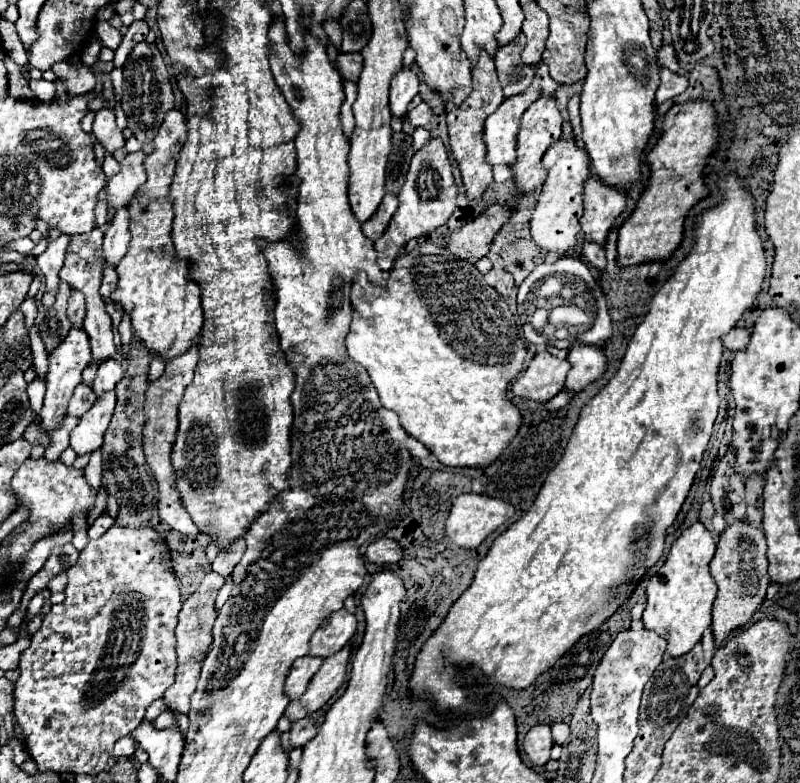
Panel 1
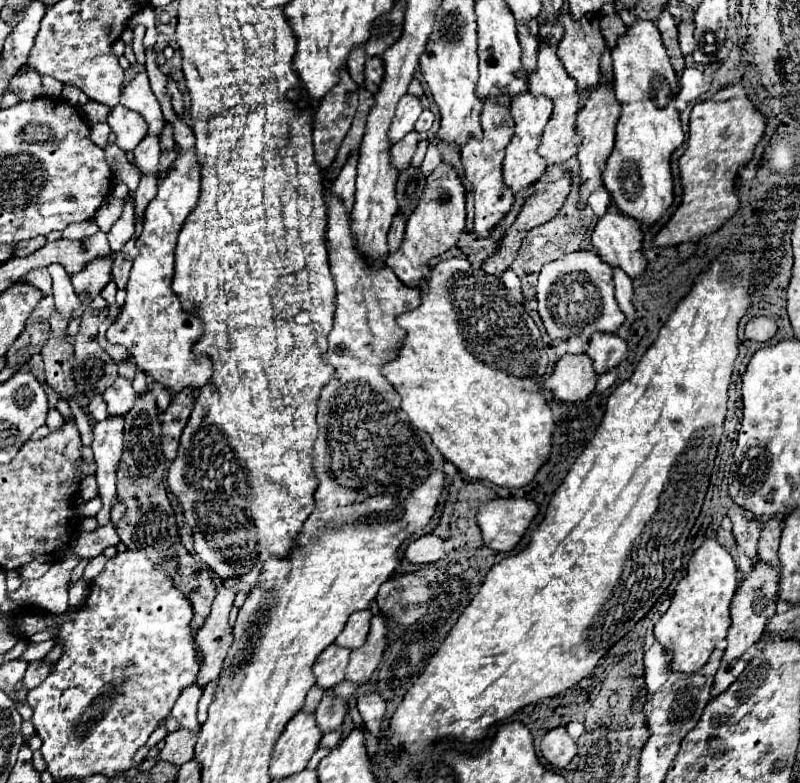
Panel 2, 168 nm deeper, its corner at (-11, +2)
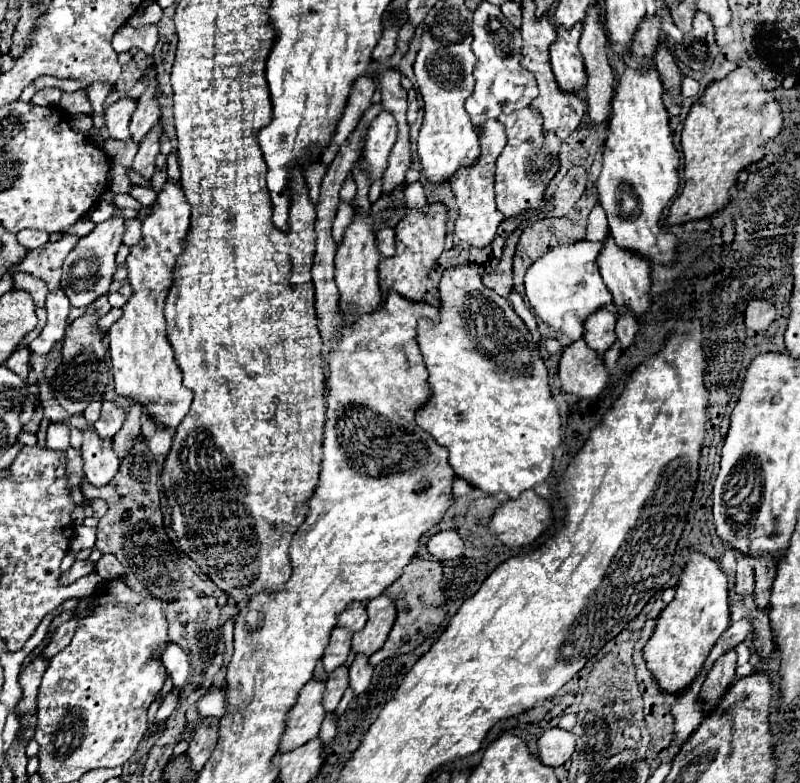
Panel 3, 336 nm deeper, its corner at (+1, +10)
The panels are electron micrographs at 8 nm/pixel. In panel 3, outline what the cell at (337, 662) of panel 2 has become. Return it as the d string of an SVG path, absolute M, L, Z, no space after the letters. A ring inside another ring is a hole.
M335 627L331 631L331 639L329 639L329 645L327 645L325 655L323 655L323 667L325 667L325 671L331 673L339 665L343 665L345 659L347 659L347 655L349 655L349 649L351 649L351 633L345 631L345 629Z

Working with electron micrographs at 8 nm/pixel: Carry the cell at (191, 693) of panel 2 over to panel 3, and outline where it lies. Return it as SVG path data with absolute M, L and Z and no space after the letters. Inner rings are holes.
M169 643L163 653L163 663L173 681L173 691L181 691L187 683L187 673L189 673L189 661L187 661L185 651L177 647L175 643Z

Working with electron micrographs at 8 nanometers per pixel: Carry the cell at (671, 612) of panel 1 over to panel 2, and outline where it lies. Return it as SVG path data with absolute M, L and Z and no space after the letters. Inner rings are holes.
M705 539L703 545L695 551L687 565L687 575L677 583L677 589L671 599L669 611L659 619L655 625L655 637L657 641L671 651L671 671L679 673L695 673L705 667L709 661L711 653L715 651L717 643L727 637L727 629L731 627L731 617L729 617L729 605L737 589L737 567L733 557L717 543L717 539Z

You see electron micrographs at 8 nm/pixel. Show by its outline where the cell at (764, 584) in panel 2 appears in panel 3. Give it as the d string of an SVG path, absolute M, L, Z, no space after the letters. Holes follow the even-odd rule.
M729 649L713 663L711 671L707 673L707 679L703 681L703 687L701 687L705 713L709 713L717 705L717 701L723 697L723 693L735 679L735 667L737 667L735 661L737 661L737 653L735 649Z

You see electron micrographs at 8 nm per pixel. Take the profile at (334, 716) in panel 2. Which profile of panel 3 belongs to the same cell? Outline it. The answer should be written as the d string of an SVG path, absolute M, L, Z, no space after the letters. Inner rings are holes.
M337 667L325 681L325 691L323 691L325 713L335 711L335 707L341 701L347 687L349 687L349 671L347 671L347 667Z

